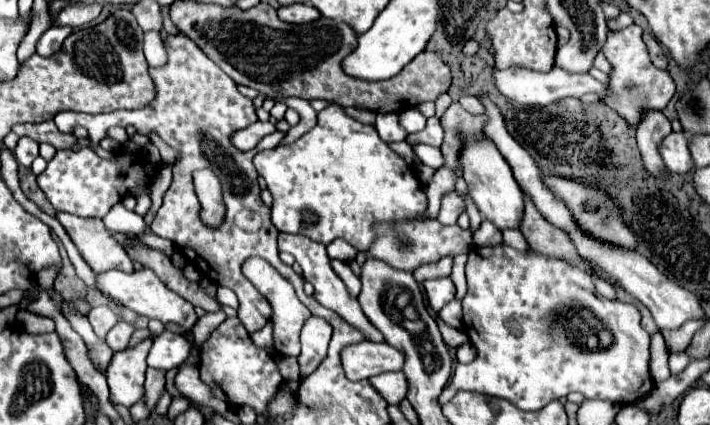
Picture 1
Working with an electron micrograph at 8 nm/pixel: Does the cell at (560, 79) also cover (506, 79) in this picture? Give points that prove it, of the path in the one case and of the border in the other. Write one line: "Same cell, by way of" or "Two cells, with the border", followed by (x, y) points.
Same cell, by way of (533, 83)

